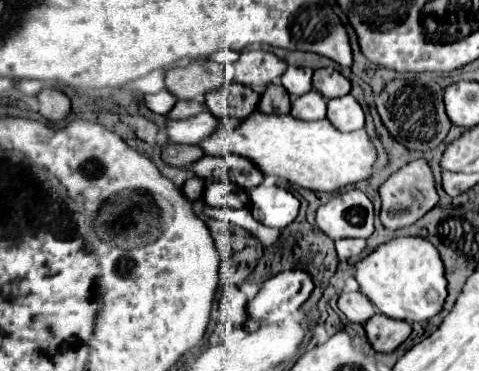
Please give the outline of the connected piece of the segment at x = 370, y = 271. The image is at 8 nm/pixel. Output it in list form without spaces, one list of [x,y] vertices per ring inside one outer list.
[[[398,237],[380,245],[374,253],[356,263],[356,279],[360,291],[386,317],[408,323],[432,319],[442,311],[448,297],[448,281],[440,253],[422,237]]]

